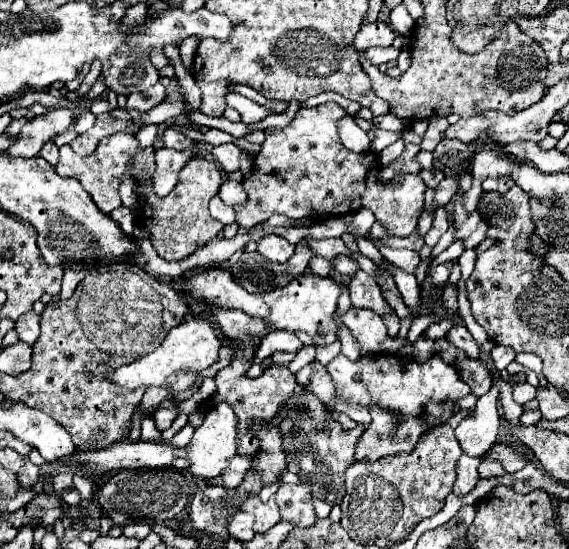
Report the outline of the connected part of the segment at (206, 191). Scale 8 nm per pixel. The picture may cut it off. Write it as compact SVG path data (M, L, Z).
M191 158L183 166L183 182L177 182L173 192L165 198L157 198L155 194L145 194L147 200L141 206L135 222L151 232L151 242L157 254L165 260L181 260L201 248L211 236L217 236L223 230L223 224L213 220L209 214L209 200L219 192L223 182L223 170L217 168L215 162L205 158Z

